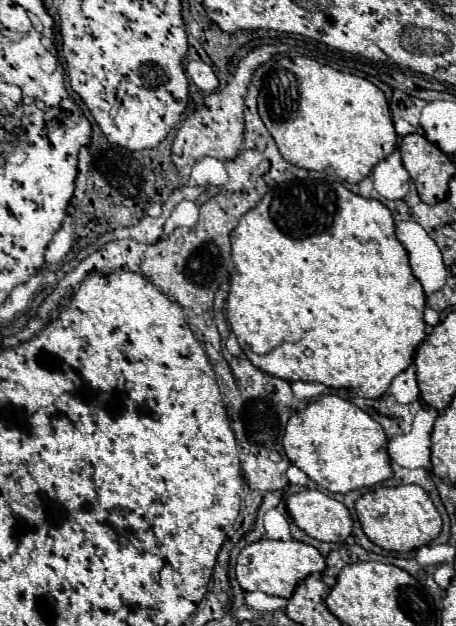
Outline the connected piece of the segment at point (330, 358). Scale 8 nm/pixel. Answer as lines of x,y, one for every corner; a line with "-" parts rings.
291,179
287,183
277,185
269,193
265,193
263,199
241,217
237,229
231,233
231,258
235,269
231,273
231,291
227,297
227,311
229,311
227,321
229,321
231,331
237,335
237,341
241,349
245,351
245,355
249,357
249,361
255,367
263,369
265,373
271,373
291,383
293,381
317,381
335,389
351,389
361,397
375,399
375,397
381,397
389,389
391,381
411,365
413,353
419,341
425,337
423,287
415,279
409,267
407,251
395,235
395,225
393,225
389,207
377,199
365,199
357,193
351,193
341,183
335,183
335,181
331,183
331,181
321,181
321,179

